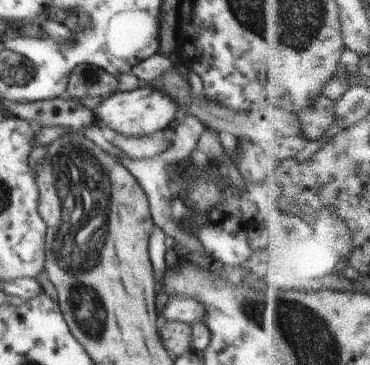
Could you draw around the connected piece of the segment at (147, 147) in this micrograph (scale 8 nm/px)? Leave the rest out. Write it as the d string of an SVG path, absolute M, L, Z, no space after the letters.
M112 130L105 135L114 146L122 149L131 159L147 159L158 156L172 146L173 138L168 142L165 133L154 133L147 137L127 137Z

